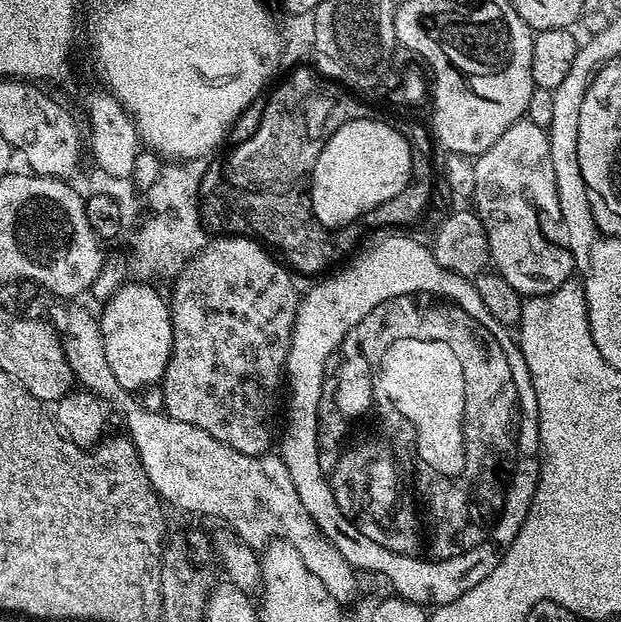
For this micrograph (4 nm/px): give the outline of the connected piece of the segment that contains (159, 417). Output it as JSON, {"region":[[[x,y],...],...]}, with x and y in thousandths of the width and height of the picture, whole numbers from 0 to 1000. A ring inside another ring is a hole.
{"region":[[[235,654],[221,659],[214,693],[217,693],[214,712],[217,722],[227,730],[232,762],[237,764],[245,788],[251,789],[264,807],[283,804],[295,815],[291,818],[296,825],[333,823],[332,826],[341,831],[353,831],[377,860],[385,860],[383,867],[396,876],[422,876],[425,849],[427,854],[438,855],[435,859],[438,863],[457,868],[461,875],[472,878],[472,884],[478,884],[478,891],[485,891],[485,904],[498,910],[498,918],[519,936],[523,949],[530,949],[530,955],[536,955],[536,961],[548,974],[559,974],[572,963],[580,963],[576,939],[570,932],[572,908],[546,889],[543,878],[536,878],[536,871],[530,871],[530,865],[520,860],[510,839],[504,839],[498,820],[491,820],[485,807],[485,794],[478,794],[478,781],[472,781],[472,768],[465,768],[465,756],[448,732],[388,730],[362,717],[362,711],[349,711],[349,704],[330,698],[330,691],[317,685],[304,685],[304,678],[285,678],[261,659],[238,662]]]}

